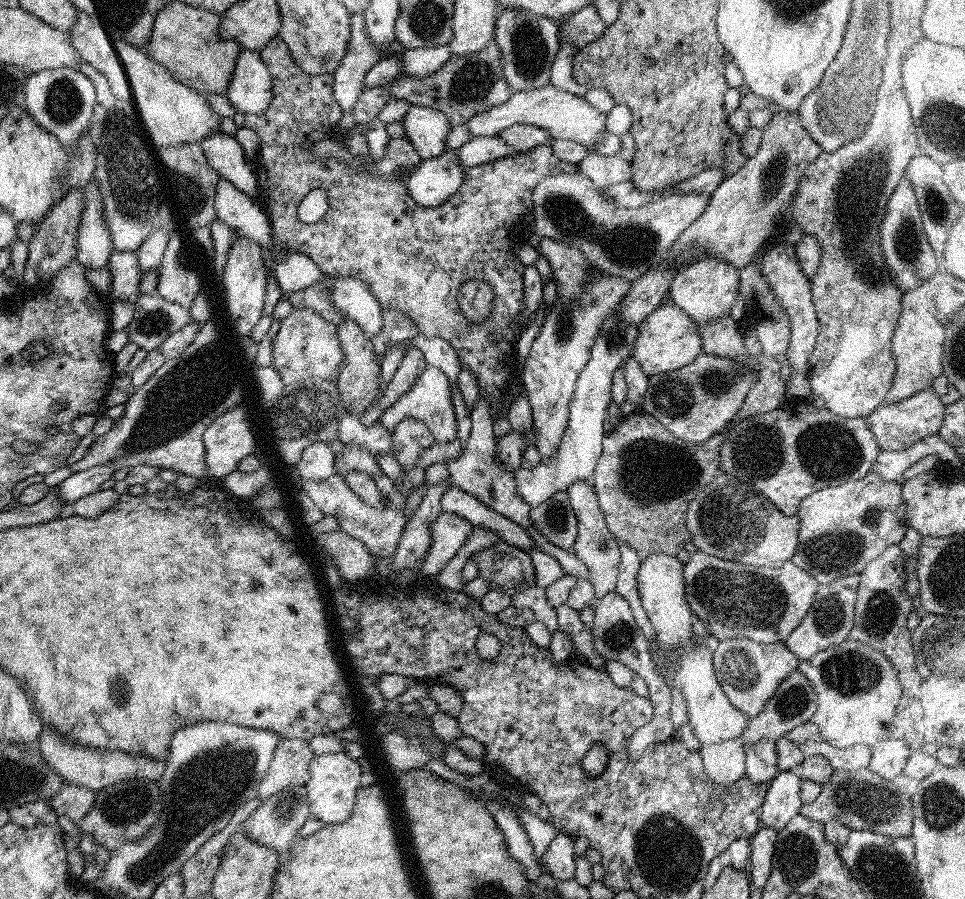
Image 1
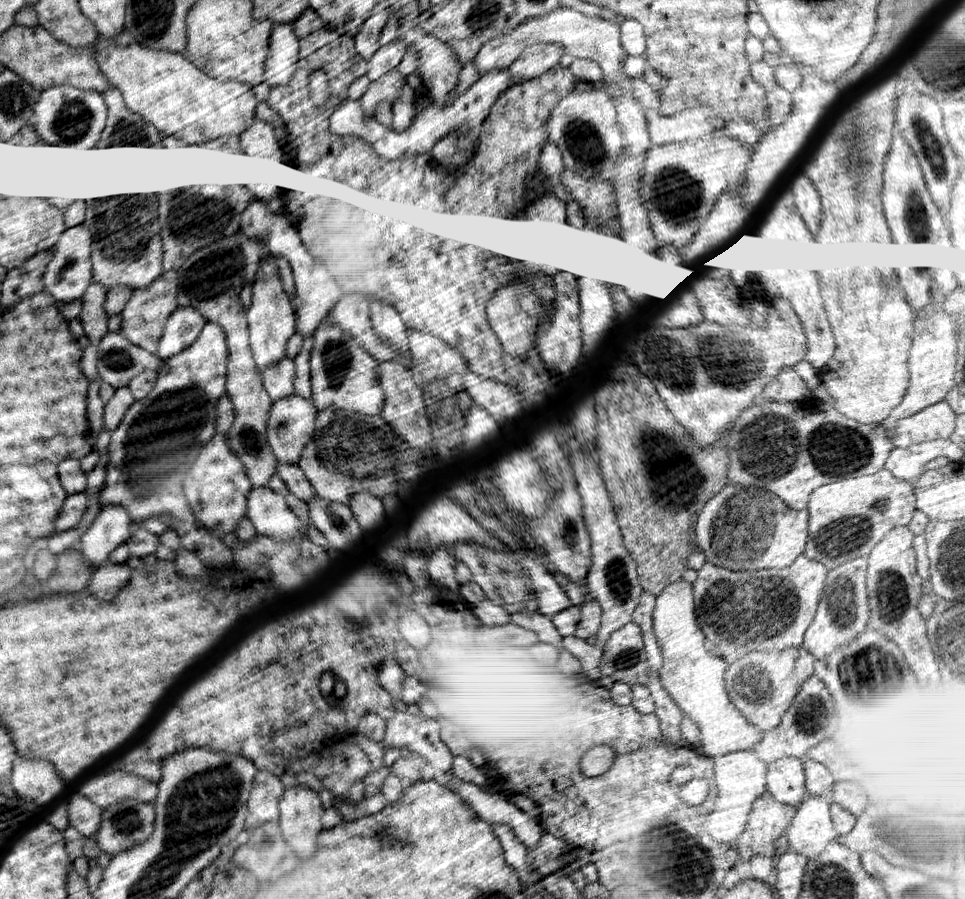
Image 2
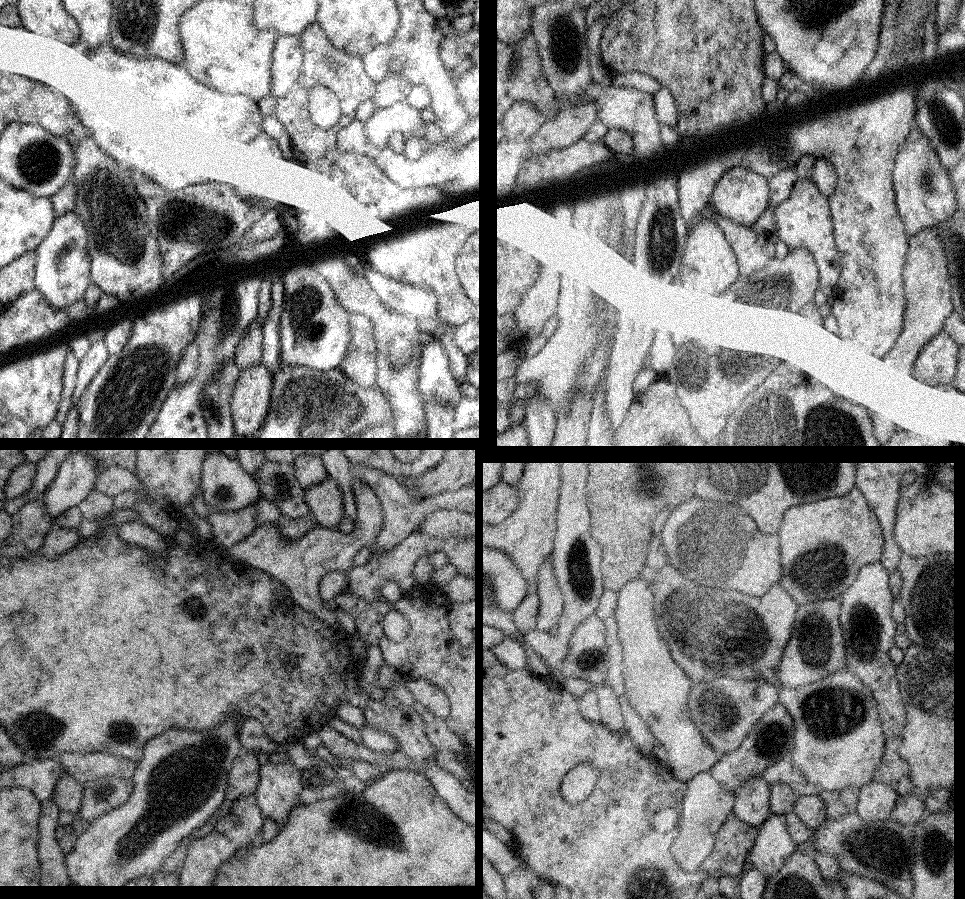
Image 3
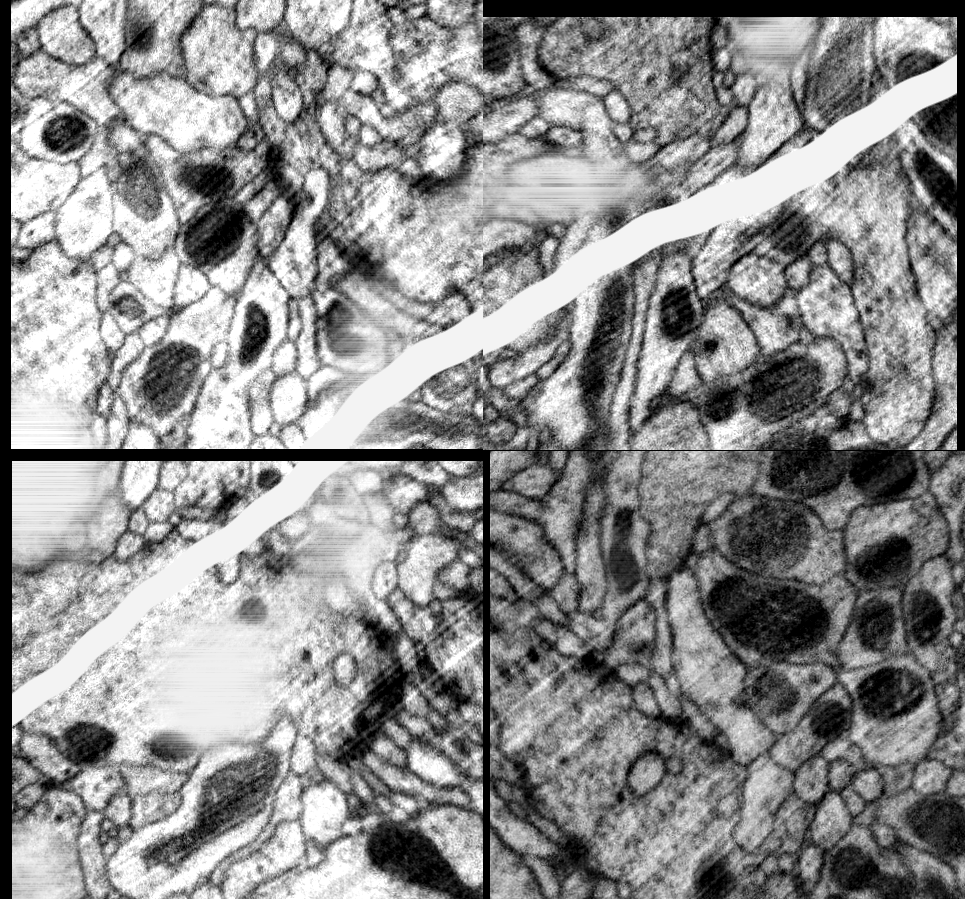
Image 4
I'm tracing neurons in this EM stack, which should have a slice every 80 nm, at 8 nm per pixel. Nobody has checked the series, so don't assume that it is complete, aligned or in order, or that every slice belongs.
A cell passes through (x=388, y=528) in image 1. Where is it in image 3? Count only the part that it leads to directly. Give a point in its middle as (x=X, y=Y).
(x=326, y=503)

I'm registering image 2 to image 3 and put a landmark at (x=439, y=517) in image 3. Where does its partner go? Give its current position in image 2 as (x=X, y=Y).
(x=449, y=515)

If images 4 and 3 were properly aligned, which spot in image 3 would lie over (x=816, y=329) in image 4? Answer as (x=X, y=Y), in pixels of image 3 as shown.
(x=791, y=239)

